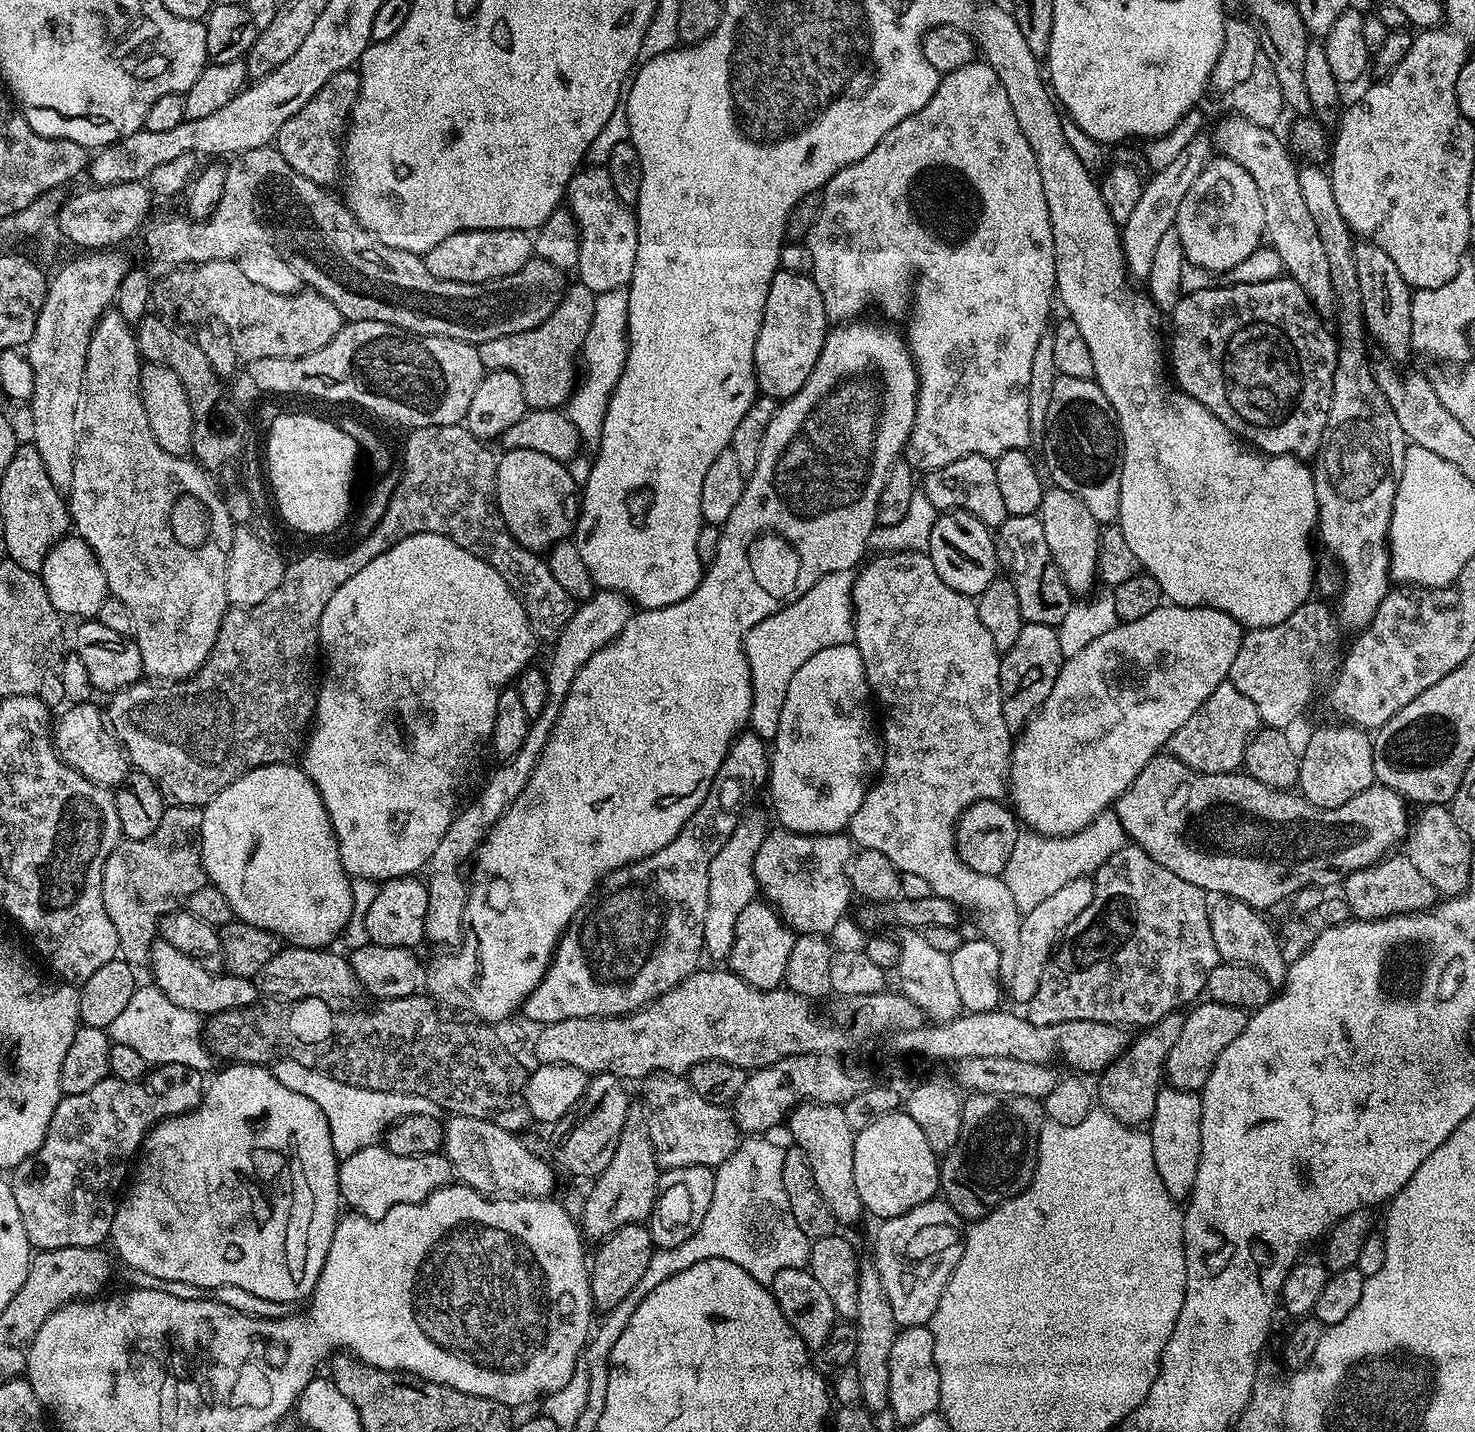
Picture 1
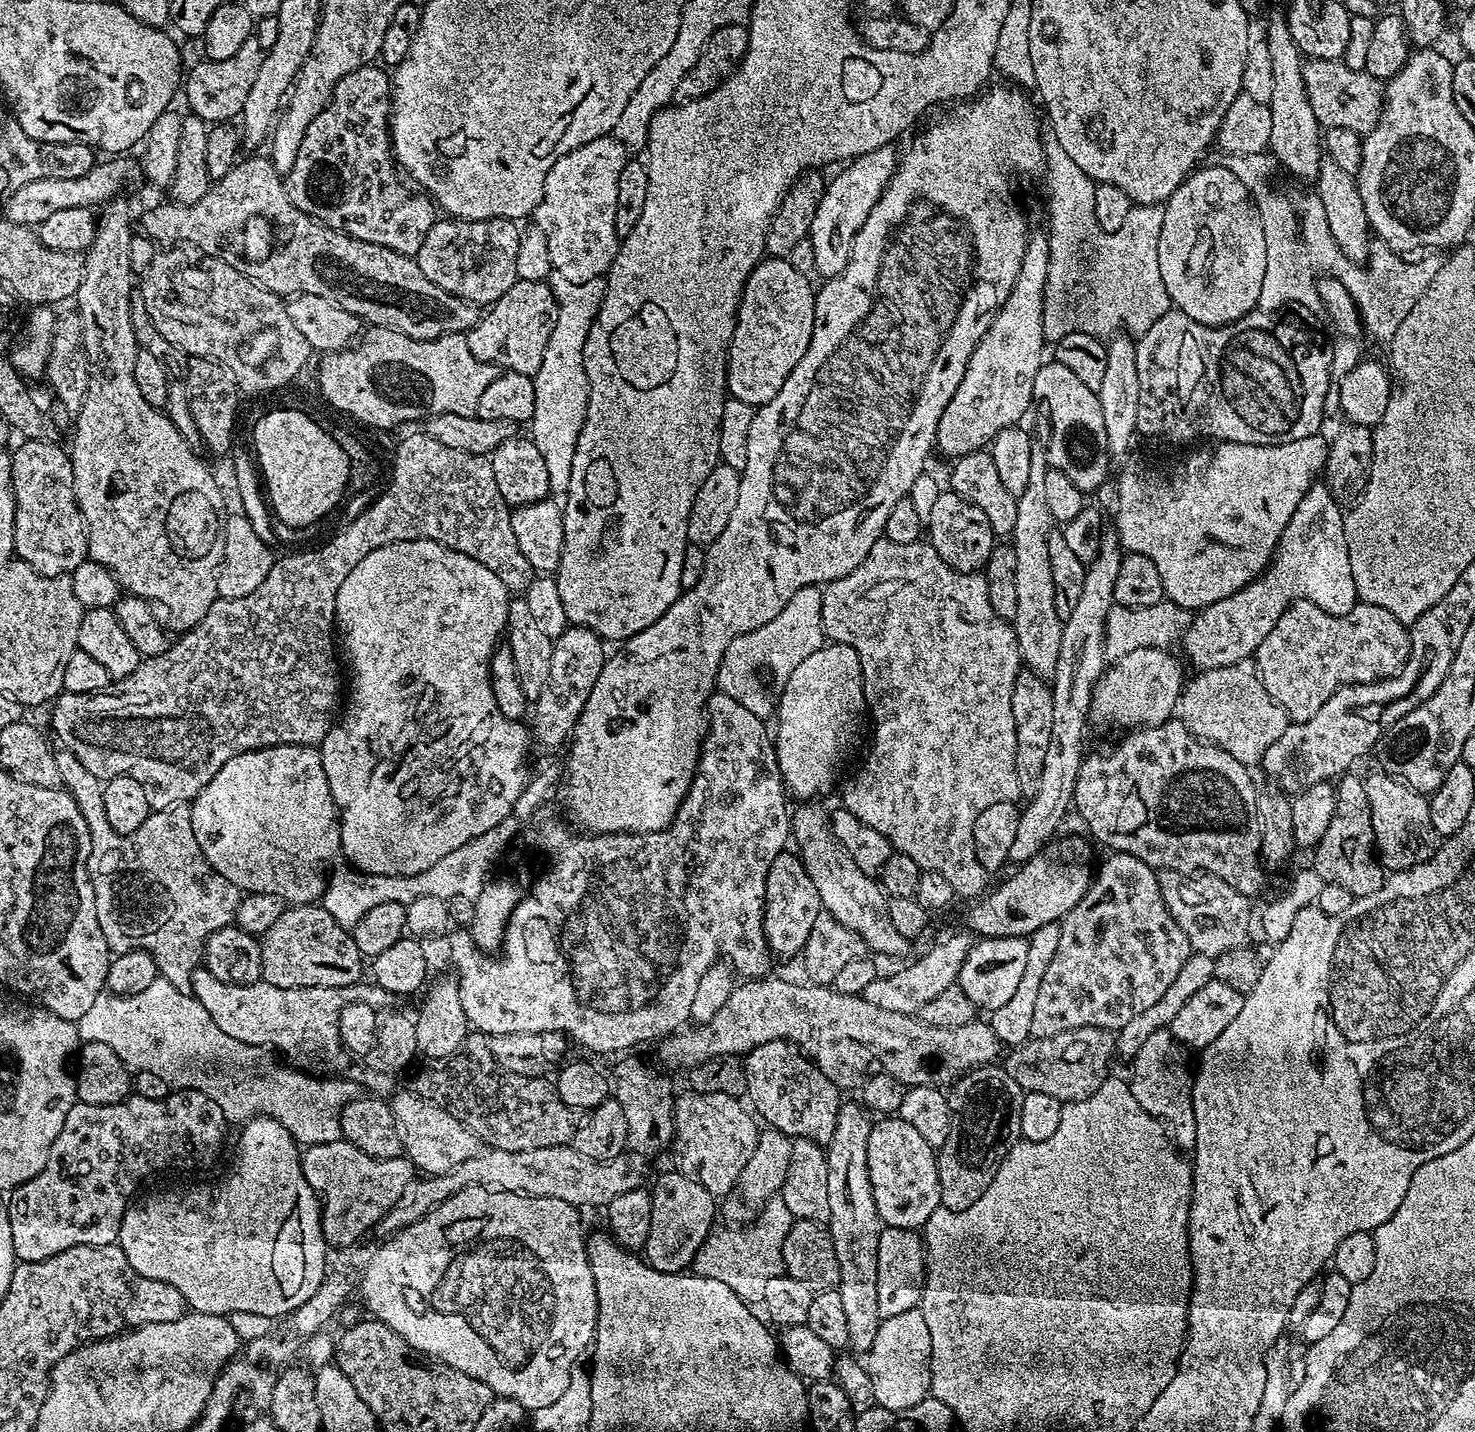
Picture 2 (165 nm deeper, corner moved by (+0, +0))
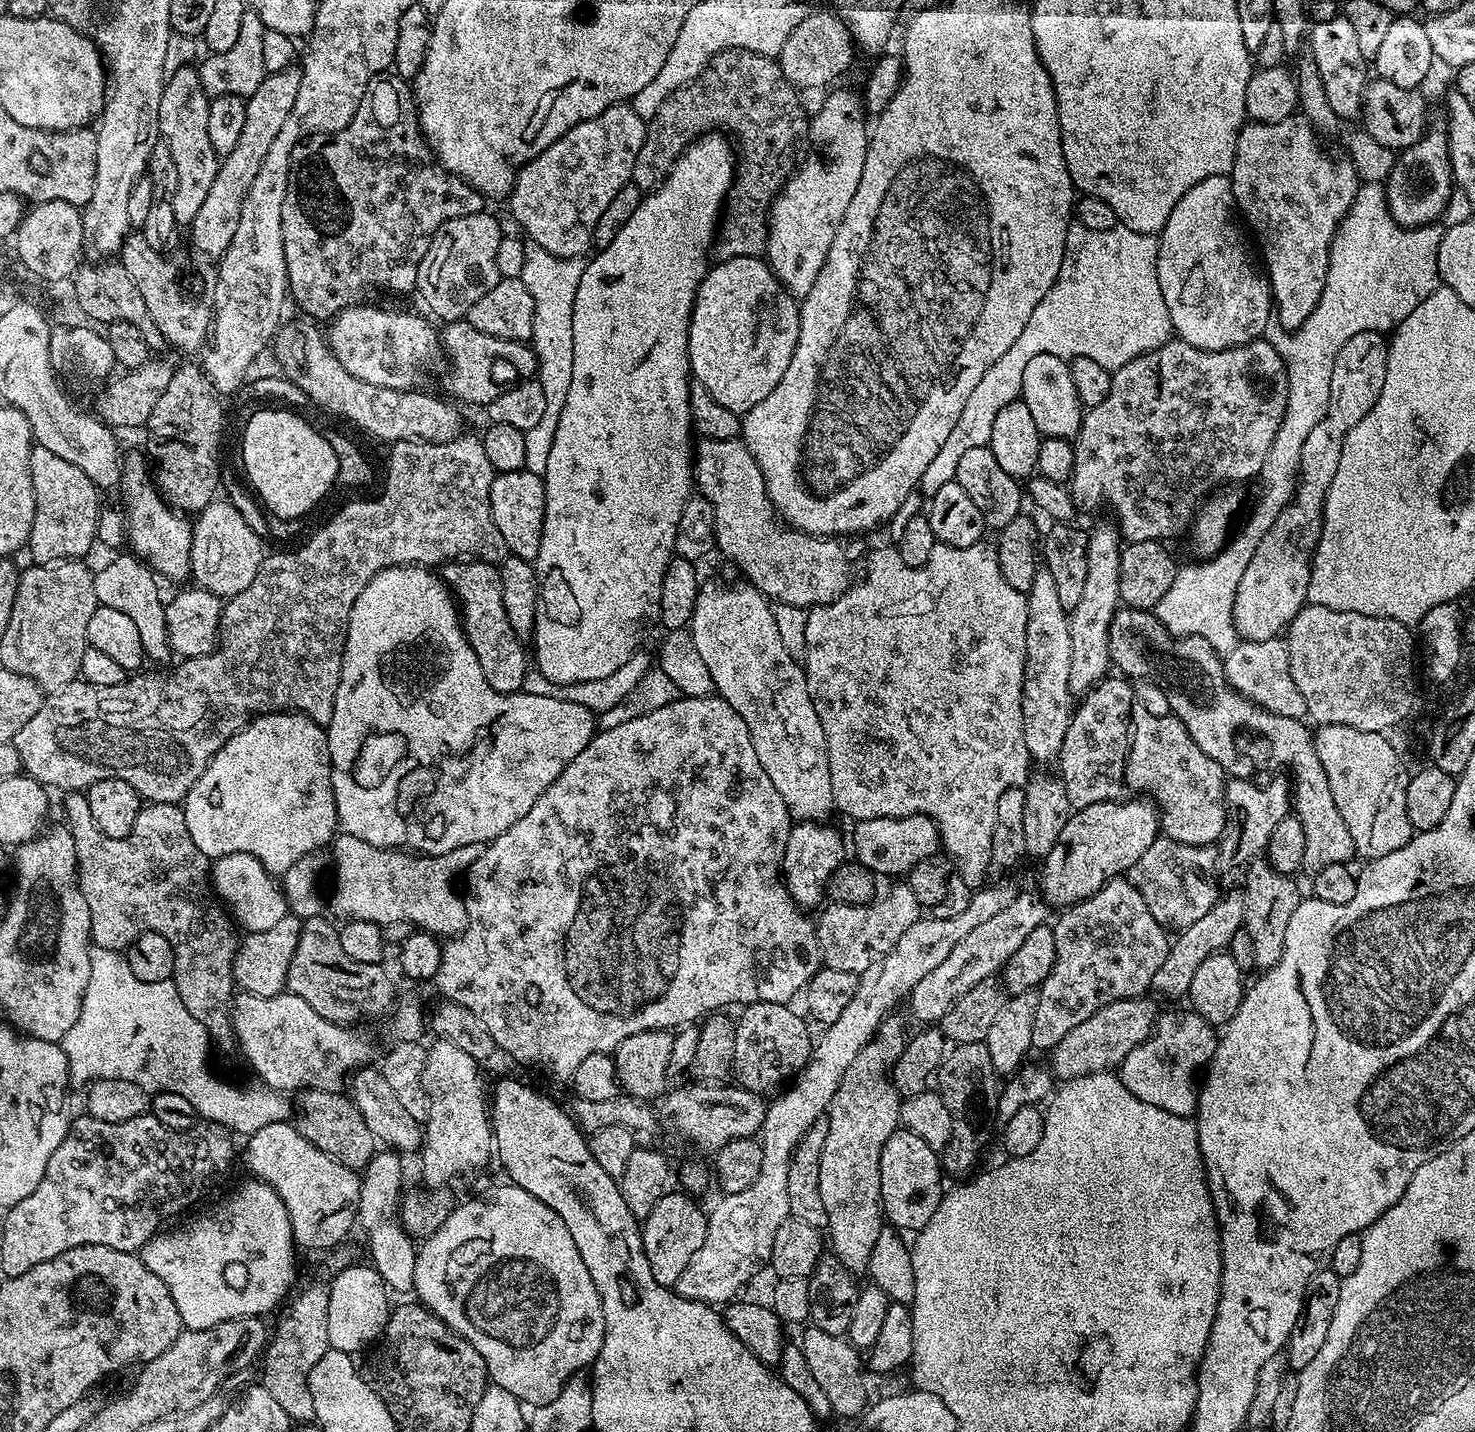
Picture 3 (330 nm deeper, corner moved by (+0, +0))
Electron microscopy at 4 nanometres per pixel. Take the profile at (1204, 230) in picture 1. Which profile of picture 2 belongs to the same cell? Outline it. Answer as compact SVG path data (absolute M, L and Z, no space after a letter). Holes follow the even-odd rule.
M1217 166L1217 168L1202 168L1203 167L1189 174L1188 177L1180 183L1178 190L1174 190L1174 194L1163 205L1164 217L1162 218L1162 230L1158 239L1158 271L1162 273L1162 282L1166 286L1166 294L1168 295L1169 301L1174 305L1175 311L1194 318L1194 322L1205 324L1211 328L1217 328L1218 326L1229 324L1238 318L1242 318L1247 312L1253 311L1253 309L1257 307L1261 293L1262 278L1265 277L1265 235L1262 230L1262 218L1259 217L1256 204L1248 192L1247 186L1243 185L1229 169L1223 166Z

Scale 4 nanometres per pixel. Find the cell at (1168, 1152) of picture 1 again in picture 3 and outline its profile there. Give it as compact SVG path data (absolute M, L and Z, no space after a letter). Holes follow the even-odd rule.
M1194 1010L1187 1011L1161 1011L1148 1037L1126 1054L1118 1075L1134 1098L1142 1098L1142 1102L1150 1102L1150 1106L1158 1106L1158 1110L1170 1110L1170 1114L1192 1118L1196 1114L1198 1077L1212 1059L1218 1032Z

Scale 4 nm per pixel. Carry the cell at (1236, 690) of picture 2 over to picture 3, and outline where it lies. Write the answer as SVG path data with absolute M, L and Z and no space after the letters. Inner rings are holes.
M1283 639L1263 640L1240 640L1230 650L1228 657L1223 659L1224 677L1228 679L1228 685L1239 696L1246 697L1266 712L1282 714L1286 718L1304 720L1308 712L1306 699L1298 692L1294 679L1291 678L1291 670L1288 666L1287 646Z

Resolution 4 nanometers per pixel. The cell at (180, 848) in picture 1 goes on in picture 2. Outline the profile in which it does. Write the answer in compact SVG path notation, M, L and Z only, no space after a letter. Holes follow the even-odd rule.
M57 749L55 762L63 787L71 792L74 802L78 802L78 808L86 818L86 826L90 826L88 873L94 886L98 926L102 926L109 949L116 954L146 950L154 958L157 973L168 980L170 986L191 993L192 975L196 968L201 967L204 959L204 940L210 938L214 930L222 930L233 923L242 889L230 882L230 878L222 878L222 874L215 872L206 854L202 854L202 846L198 846L198 838L194 838L192 809L187 803L180 802L171 810L157 811L154 816L156 832L152 826L145 826L123 836L112 829L110 822L106 822L101 780L90 774L90 770L86 770L86 766L82 766L82 762L78 762L77 756L68 749Z

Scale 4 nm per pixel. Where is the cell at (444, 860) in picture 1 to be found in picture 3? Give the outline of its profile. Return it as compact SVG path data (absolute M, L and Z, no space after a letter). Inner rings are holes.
M436 1038L436 1039L433 1039L433 1041L434 1041L433 1044L429 1043L427 1045L428 1053L426 1054L426 1070L424 1071L424 1085L426 1086L426 1094L430 1098L430 1114L428 1115L427 1121L423 1125L423 1128L422 1128L422 1147L419 1149L418 1157L420 1156L420 1176L422 1179L424 1179L421 1181L423 1181L423 1183L425 1185L427 1185L427 1187L440 1190L440 1189L443 1189L445 1186L448 1186L448 1185L444 1185L444 1184L450 1183L451 1180L456 1180L459 1178L459 1176L466 1175L467 1172L476 1172L479 1170L479 1168L486 1167L488 1164L488 1159L490 1159L490 1158L493 1159L493 1156L494 1156L494 1137L492 1134L492 1122L490 1119L490 1104L489 1104L489 1101L486 1099L486 1092L485 1092L485 1096L484 1096L484 1080L482 1077L480 1077L481 1065L474 1058L470 1058L470 1054L466 1054L466 1050L458 1050L458 1046L454 1046L454 1044L452 1042L450 1042L449 1040L441 1040L439 1038Z

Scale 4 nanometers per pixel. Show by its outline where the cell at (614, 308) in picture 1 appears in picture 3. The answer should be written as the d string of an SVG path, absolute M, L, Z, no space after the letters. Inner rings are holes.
M535 246L524 249L519 280L526 286L526 290L530 290L530 298L534 298L534 326L530 347L536 351L536 376L546 393L546 410L542 413L542 419L538 421L538 426L533 426L524 434L524 468L542 477L546 474L550 446L554 446L554 430L558 430L558 418L562 414L562 406L566 406L566 394L574 374L574 294L578 294L578 282L584 273L584 266L585 261L578 256L562 258Z

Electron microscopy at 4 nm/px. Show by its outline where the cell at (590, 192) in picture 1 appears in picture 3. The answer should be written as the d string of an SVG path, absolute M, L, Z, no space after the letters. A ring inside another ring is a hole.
M625 102L602 110L598 118L578 122L578 126L562 134L558 142L542 150L538 158L531 160L516 175L516 181L507 197L506 204L512 207L512 216L520 223L521 230L519 231L535 247L544 248L550 254L562 258L583 257L584 251L592 248L594 226L598 226L598 218L602 218L602 210L610 206L614 194L618 194L622 186L630 183L634 170L634 158L638 158L638 150L642 150L642 142L646 138L647 129L647 123L632 109L631 103Z

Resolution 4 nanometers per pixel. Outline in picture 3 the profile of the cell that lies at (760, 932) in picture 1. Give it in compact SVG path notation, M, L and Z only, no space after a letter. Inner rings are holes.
M796 822L793 823L792 833L788 835L786 850L784 851L784 863L782 865L782 875L784 885L788 887L790 898L802 910L809 910L821 899L825 899L828 890L828 879L832 876L832 871L845 863L844 848L846 852L846 840L839 836L829 825L824 822Z

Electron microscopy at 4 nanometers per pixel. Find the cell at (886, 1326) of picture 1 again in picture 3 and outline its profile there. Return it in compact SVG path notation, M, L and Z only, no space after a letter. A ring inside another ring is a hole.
M889 1014L885 1016L884 1019L880 1021L880 1028L876 1031L872 1041L869 1042L862 1051L860 1051L858 1058L854 1058L854 1062L850 1062L850 1070L846 1070L846 1074L838 1086L838 1094L834 1094L832 1104L826 1113L828 1118L826 1143L822 1145L822 1162L818 1166L818 1190L822 1190L822 1206L826 1206L826 1214L828 1215L826 1236L830 1241L831 1255L836 1256L838 1258L838 1262L842 1262L842 1266L846 1266L846 1270L850 1270L854 1274L867 1273L868 1263L870 1262L870 1253L874 1250L874 1242L878 1242L878 1234L886 1226L884 1206L880 1202L880 1155L882 1154L882 1146L886 1146L886 1138L890 1138L890 1134L894 1134L901 1127L900 1106L902 1103L902 1097L892 1081L892 1064L902 1054L905 1043L906 1035L904 1036L903 1022L896 1017L896 1014Z

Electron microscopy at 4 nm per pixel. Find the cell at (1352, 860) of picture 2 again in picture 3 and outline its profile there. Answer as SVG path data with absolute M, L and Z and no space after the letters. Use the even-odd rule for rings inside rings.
M1127 606L1117 610L1110 622L1108 645L1112 664L1120 667L1125 677L1154 683L1165 692L1171 715L1186 726L1202 754L1208 755L1212 748L1232 748L1236 754L1253 752L1256 756L1268 756L1270 763L1285 764L1292 771L1290 780L1294 787L1290 800L1306 834L1303 871L1314 874L1331 864L1348 864L1353 859L1350 830L1346 830L1346 822L1342 822L1342 814L1334 806L1326 770L1318 762L1313 729L1308 729L1304 720L1266 712L1239 696L1228 685L1223 659L1210 642L1200 636L1174 638L1151 611Z

